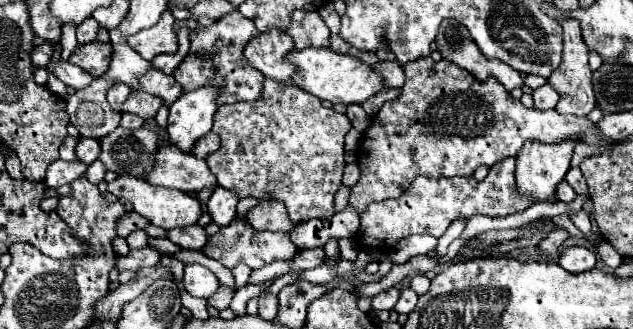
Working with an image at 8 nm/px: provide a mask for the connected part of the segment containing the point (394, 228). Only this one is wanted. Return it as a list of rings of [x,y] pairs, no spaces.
[[[502,160],[494,164],[494,168],[490,168],[488,176],[482,182],[478,182],[474,176],[466,178],[418,176],[412,180],[410,188],[402,192],[400,198],[370,204],[366,212],[360,214],[360,230],[356,234],[356,240],[370,250],[386,250],[392,248],[398,240],[412,234],[430,234],[434,238],[440,238],[446,232],[446,228],[458,218],[470,218],[474,214],[508,216],[514,212],[524,212],[532,204],[516,188],[514,164],[516,160]]]

